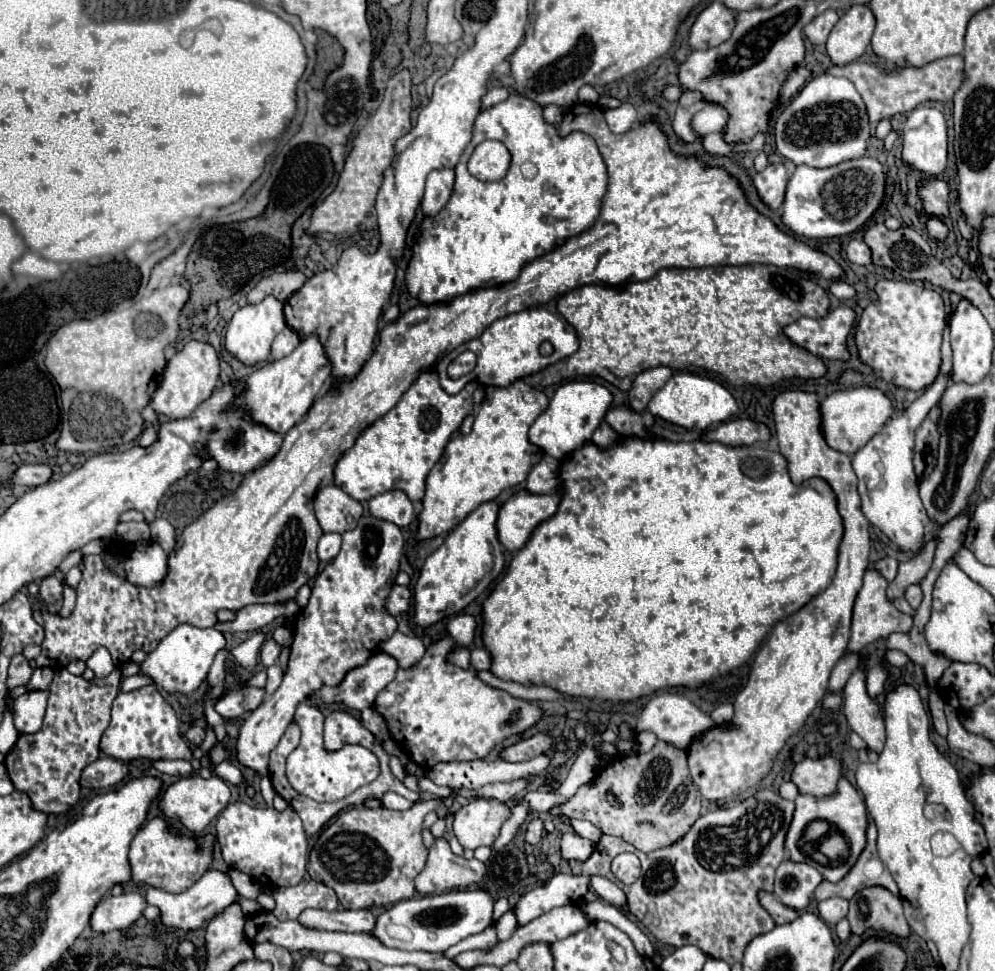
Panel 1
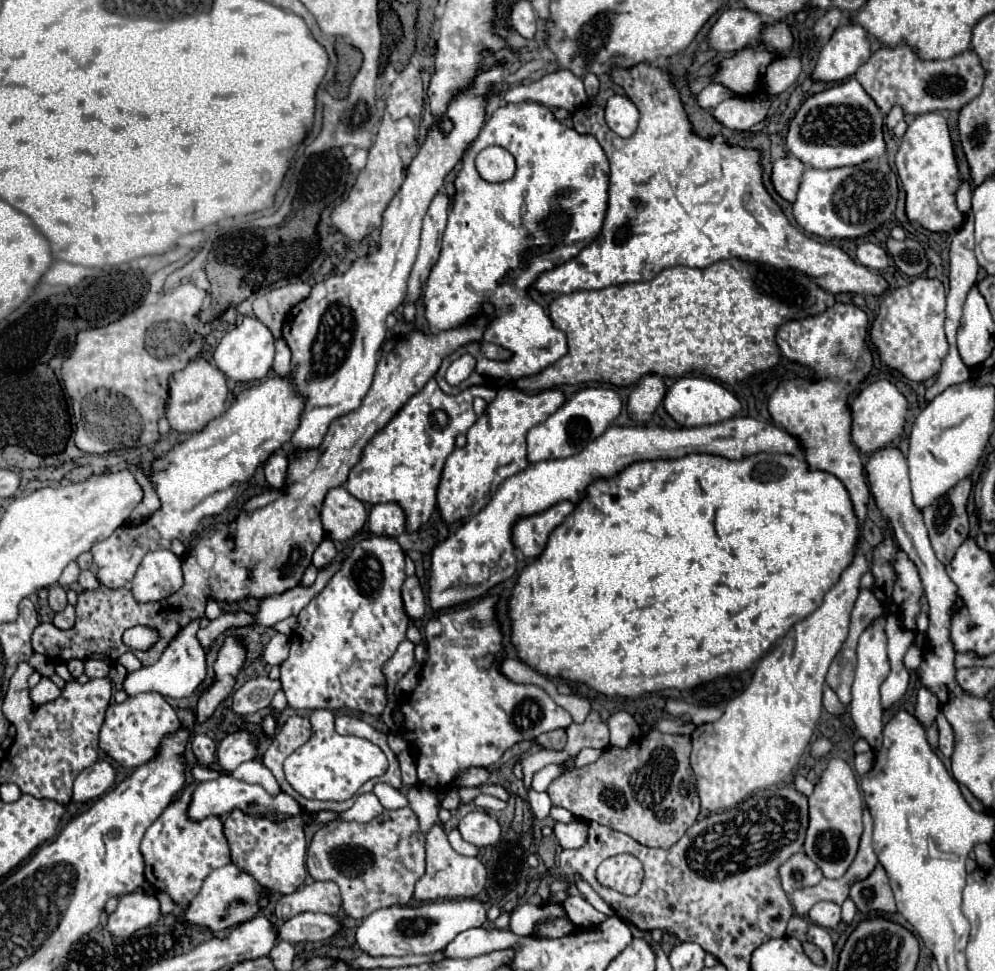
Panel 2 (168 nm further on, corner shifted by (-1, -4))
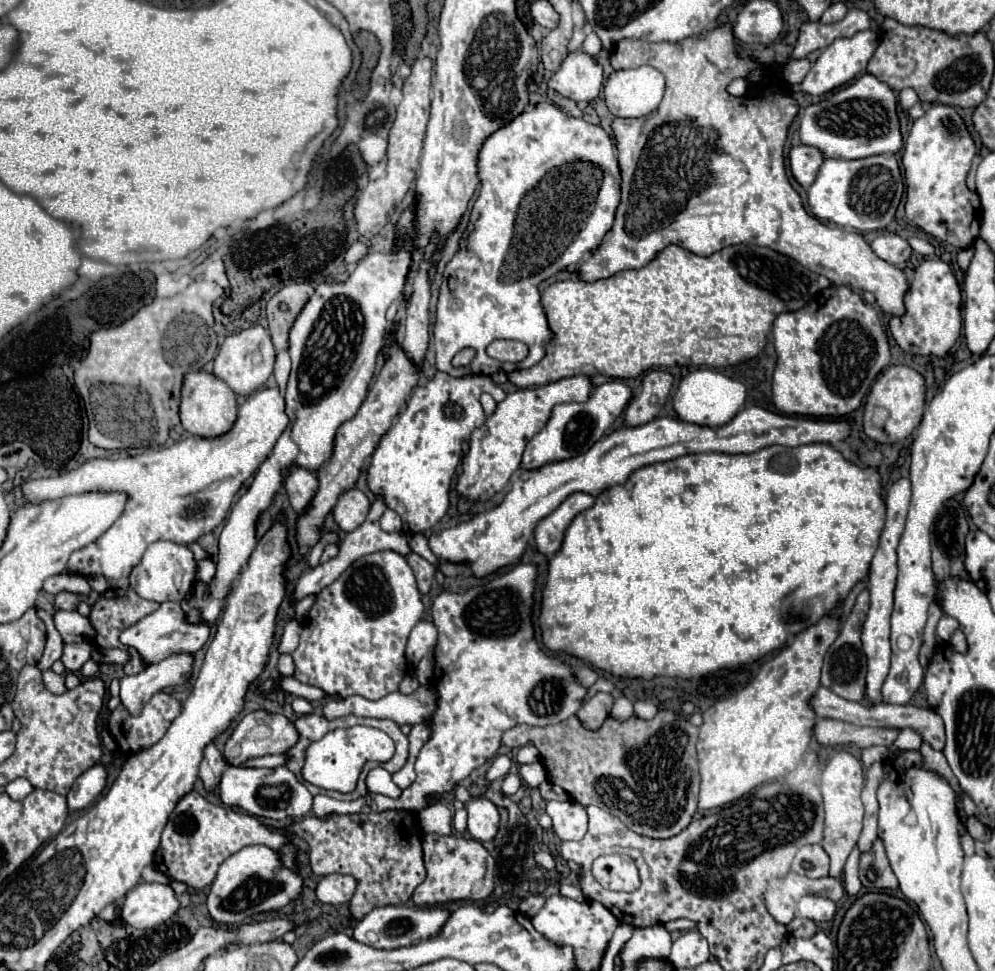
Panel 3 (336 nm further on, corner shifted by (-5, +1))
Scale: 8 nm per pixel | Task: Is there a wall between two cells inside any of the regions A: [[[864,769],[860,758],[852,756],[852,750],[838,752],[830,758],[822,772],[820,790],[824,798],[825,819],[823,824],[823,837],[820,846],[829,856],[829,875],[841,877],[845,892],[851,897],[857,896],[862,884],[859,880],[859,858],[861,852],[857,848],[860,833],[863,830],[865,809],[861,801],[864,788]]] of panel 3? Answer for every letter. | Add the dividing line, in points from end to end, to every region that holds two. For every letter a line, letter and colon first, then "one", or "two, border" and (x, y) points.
A: two, border (856, 848), (846, 858), (842, 877)

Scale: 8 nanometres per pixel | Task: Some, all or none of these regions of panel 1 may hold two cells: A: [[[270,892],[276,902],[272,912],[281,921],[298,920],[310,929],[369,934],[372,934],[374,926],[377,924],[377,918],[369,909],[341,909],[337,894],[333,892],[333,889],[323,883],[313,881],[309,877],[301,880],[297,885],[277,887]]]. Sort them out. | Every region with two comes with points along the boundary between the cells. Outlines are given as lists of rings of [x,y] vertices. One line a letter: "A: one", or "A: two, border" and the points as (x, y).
A: two, border (340, 909), (307, 908), (298, 919)

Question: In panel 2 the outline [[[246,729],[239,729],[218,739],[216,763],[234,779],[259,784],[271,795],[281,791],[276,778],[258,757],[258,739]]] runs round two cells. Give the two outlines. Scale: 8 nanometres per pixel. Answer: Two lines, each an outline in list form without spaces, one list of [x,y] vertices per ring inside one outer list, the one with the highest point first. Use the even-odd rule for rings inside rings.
[[[239,729],[218,739],[216,763],[224,771],[234,771],[245,761],[258,757],[258,739],[246,729]]]
[[[262,760],[245,761],[234,771],[229,771],[228,774],[234,779],[246,781],[246,783],[262,785],[264,790],[271,795],[277,795],[281,791],[276,778],[273,777],[272,772],[267,769]]]

